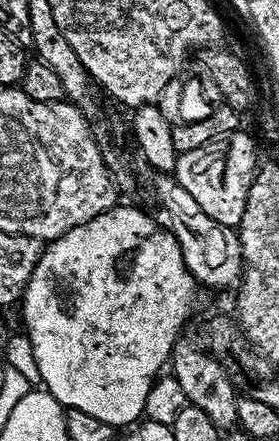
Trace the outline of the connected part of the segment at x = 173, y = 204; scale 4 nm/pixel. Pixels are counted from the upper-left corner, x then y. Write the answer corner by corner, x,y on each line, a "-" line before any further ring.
155,172
150,176
151,186
155,189
164,212
167,213
166,225
177,240
181,256
196,283
234,287
240,281
240,271
243,269
241,244
236,231
225,224
217,224
213,216
205,216
205,212
201,212
201,204
197,204
193,196
189,196
189,192
181,188
174,173

